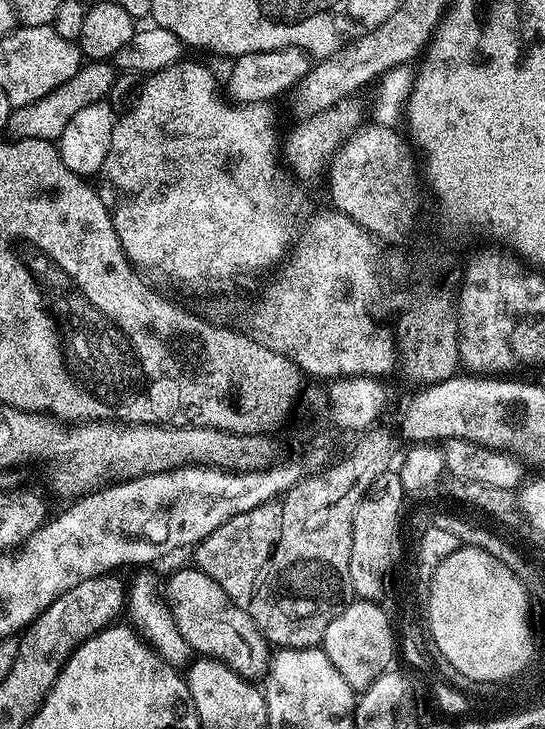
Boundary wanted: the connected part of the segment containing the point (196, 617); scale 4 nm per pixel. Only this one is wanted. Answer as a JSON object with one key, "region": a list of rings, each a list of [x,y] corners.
{"region":[[[195,566],[180,568],[168,580],[166,603],[172,609],[174,622],[193,653],[204,658],[220,660],[239,676],[256,682],[267,673],[270,665],[270,645],[250,614],[236,605],[205,572]]]}

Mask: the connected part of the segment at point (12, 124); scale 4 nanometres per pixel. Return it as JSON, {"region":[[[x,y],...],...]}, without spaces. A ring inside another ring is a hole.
{"region":[[[88,62],[62,86],[55,88],[50,94],[38,98],[29,104],[22,104],[12,109],[12,116],[8,119],[6,129],[7,135],[10,134],[16,140],[25,140],[26,138],[38,138],[39,140],[59,141],[60,135],[64,133],[64,127],[82,110],[82,106],[90,106],[94,102],[105,99],[112,88],[114,71],[106,62]]]}

